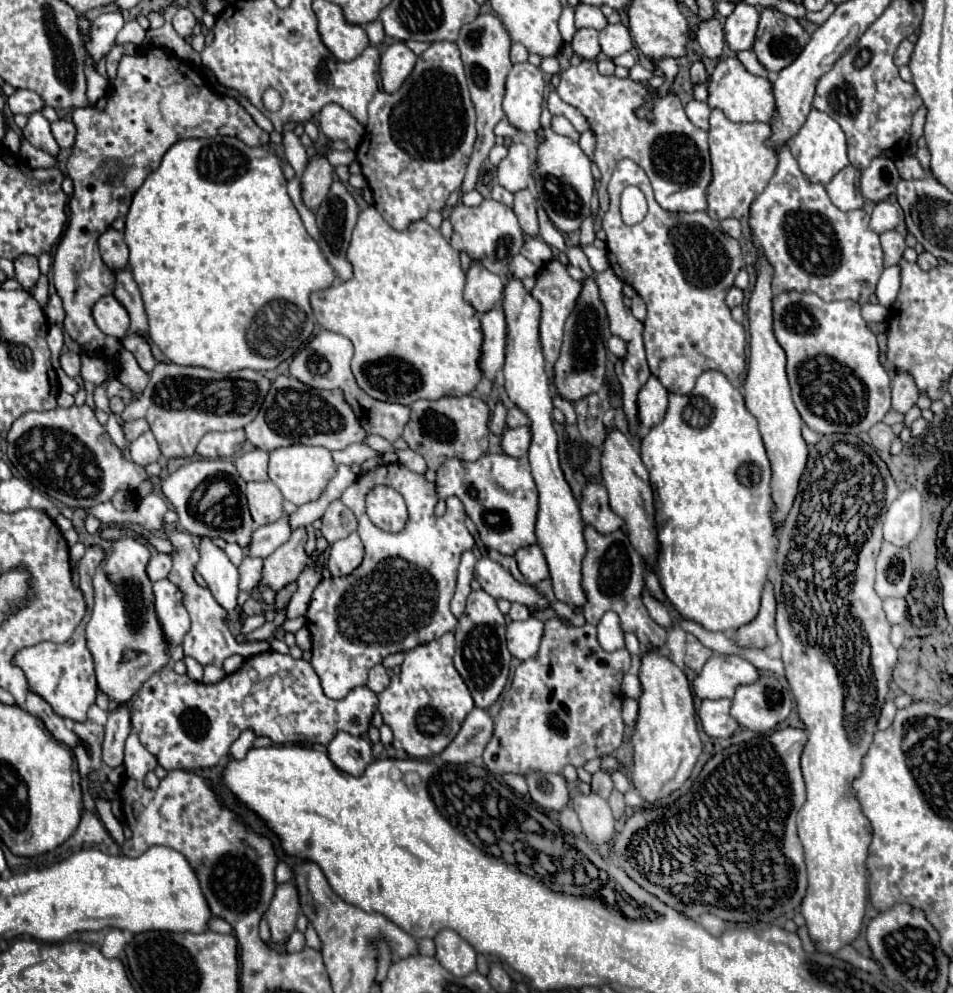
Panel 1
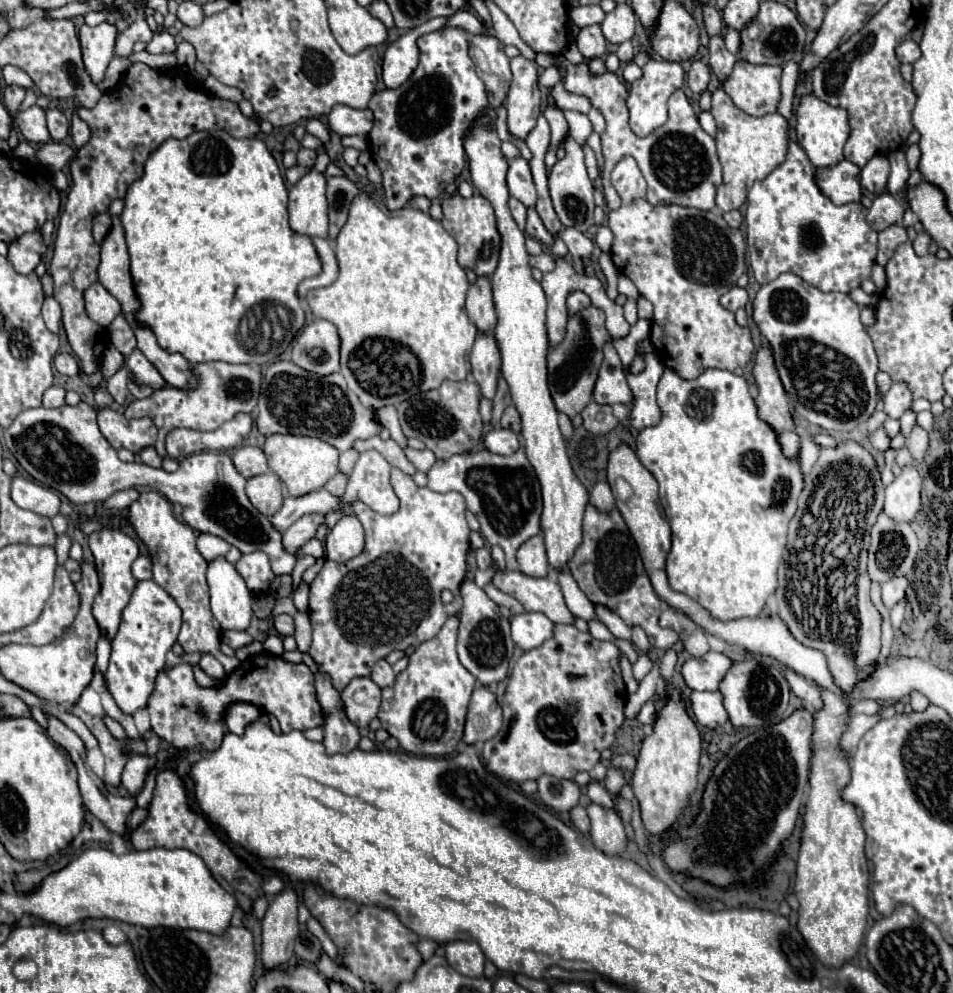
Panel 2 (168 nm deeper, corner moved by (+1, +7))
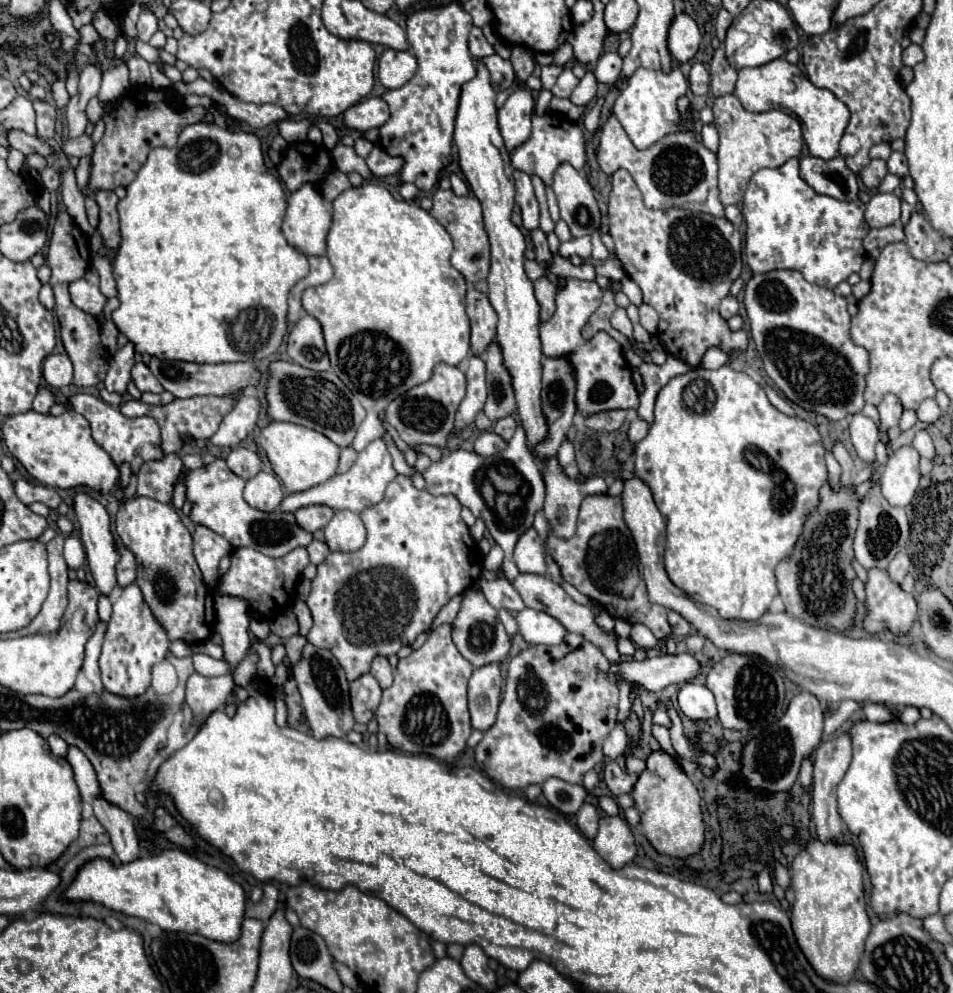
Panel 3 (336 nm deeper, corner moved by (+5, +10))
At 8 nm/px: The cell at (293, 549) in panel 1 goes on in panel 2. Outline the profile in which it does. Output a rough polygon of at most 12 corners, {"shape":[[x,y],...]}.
{"shape":[[320,513],[300,517],[284,531],[284,547],[296,553],[324,523]]}

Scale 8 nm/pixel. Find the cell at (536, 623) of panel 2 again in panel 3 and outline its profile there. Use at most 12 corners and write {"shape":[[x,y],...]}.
{"shape":[[540,610],[516,614],[528,644],[560,644],[566,628]]}

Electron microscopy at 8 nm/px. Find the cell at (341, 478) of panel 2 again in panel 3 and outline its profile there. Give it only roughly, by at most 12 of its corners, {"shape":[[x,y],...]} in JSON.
{"shape":[[352,448],[340,454],[338,474],[344,474],[356,460]]}

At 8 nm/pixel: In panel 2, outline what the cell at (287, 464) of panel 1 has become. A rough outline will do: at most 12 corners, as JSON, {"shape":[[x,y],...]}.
{"shape":[[268,435],[268,467],[292,497],[322,489],[338,449],[316,437]]}

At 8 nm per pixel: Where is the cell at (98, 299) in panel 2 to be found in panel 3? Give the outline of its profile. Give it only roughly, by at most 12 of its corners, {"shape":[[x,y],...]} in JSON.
{"shape":[[96,268],[70,284],[72,302],[100,316],[106,296]]}

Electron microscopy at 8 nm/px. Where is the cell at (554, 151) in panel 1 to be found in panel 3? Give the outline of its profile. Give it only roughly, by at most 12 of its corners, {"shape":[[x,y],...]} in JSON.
{"shape":[[560,164],[552,182],[574,238],[600,226],[588,180]]}

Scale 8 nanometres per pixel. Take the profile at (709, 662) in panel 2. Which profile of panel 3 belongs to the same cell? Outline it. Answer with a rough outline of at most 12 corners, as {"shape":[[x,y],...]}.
{"shape":[[692,654],[610,664],[610,672],[658,692],[700,676]]}

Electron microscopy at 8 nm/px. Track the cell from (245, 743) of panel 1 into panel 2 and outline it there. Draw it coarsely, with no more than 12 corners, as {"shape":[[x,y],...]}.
{"shape":[[232,703],[224,713],[228,731],[242,735],[260,709],[252,703]]}

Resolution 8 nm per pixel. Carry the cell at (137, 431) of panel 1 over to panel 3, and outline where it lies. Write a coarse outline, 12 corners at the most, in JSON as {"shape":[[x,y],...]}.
{"shape":[[84,394],[70,406],[90,422],[92,438],[116,466],[136,474],[164,456],[160,428],[148,416],[126,418]]}

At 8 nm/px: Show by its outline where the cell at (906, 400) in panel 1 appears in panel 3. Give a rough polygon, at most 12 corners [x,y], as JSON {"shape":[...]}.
{"shape":[[888,394],[878,404],[882,428],[898,424],[904,408]]}

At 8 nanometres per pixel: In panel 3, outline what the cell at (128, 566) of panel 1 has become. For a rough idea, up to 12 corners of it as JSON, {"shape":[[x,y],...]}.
{"shape":[[76,494],[74,512],[96,588],[118,586],[118,544],[106,508]]}

